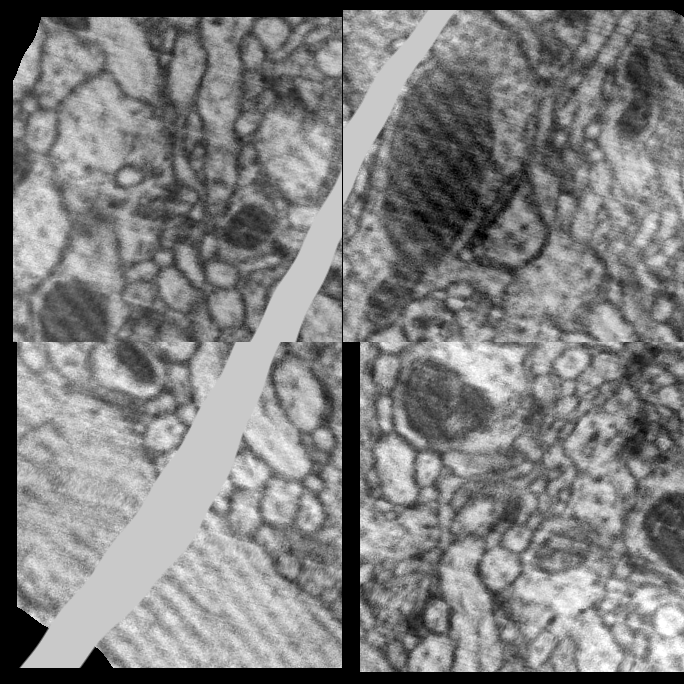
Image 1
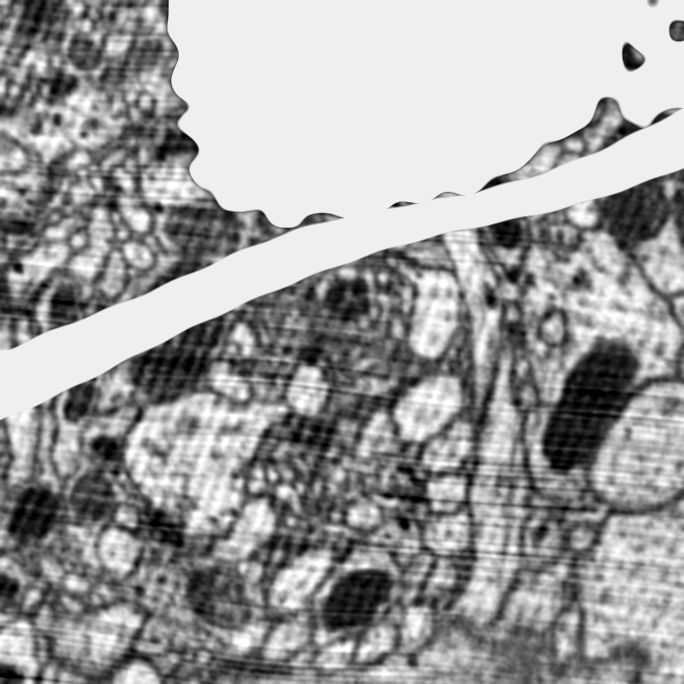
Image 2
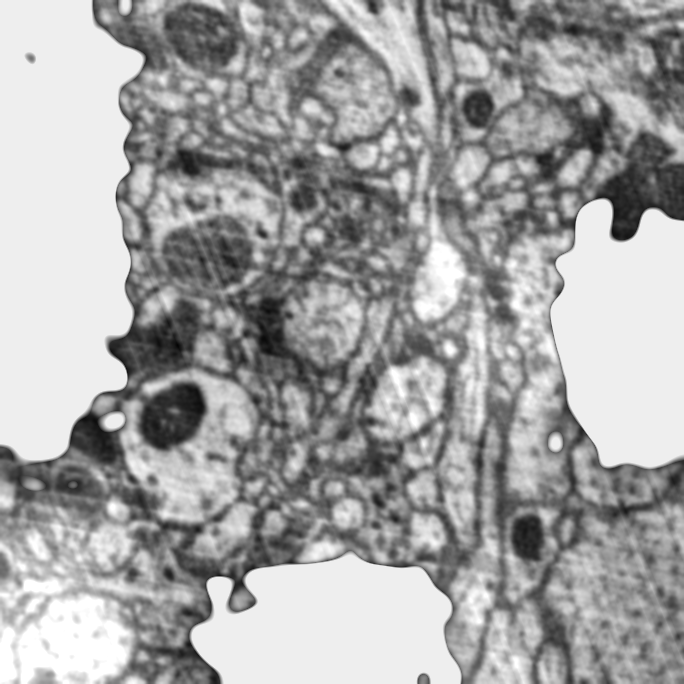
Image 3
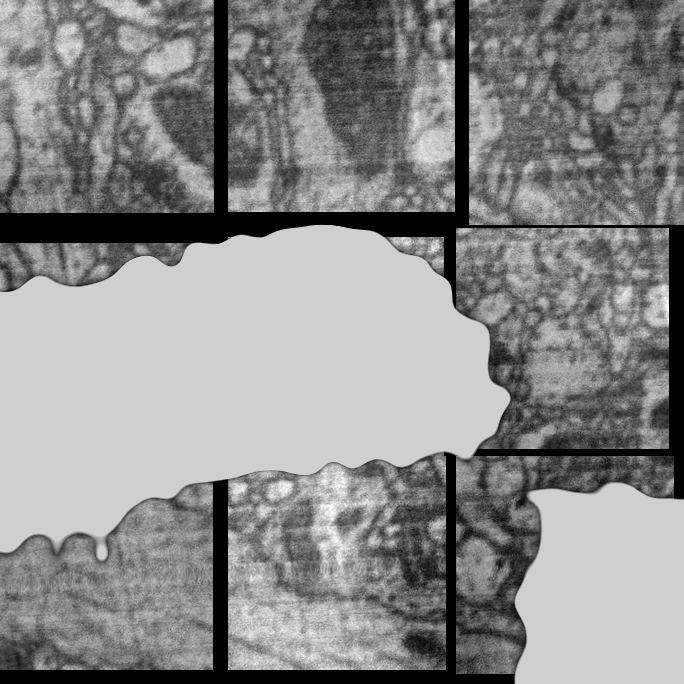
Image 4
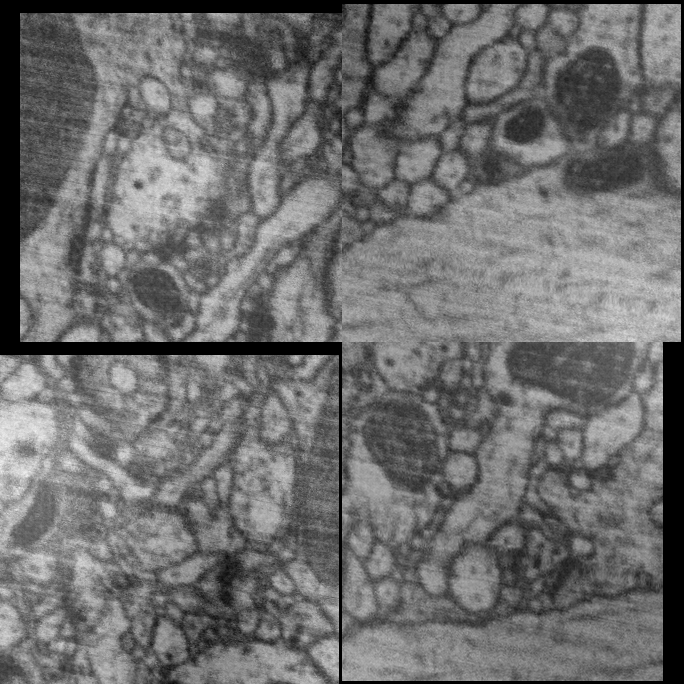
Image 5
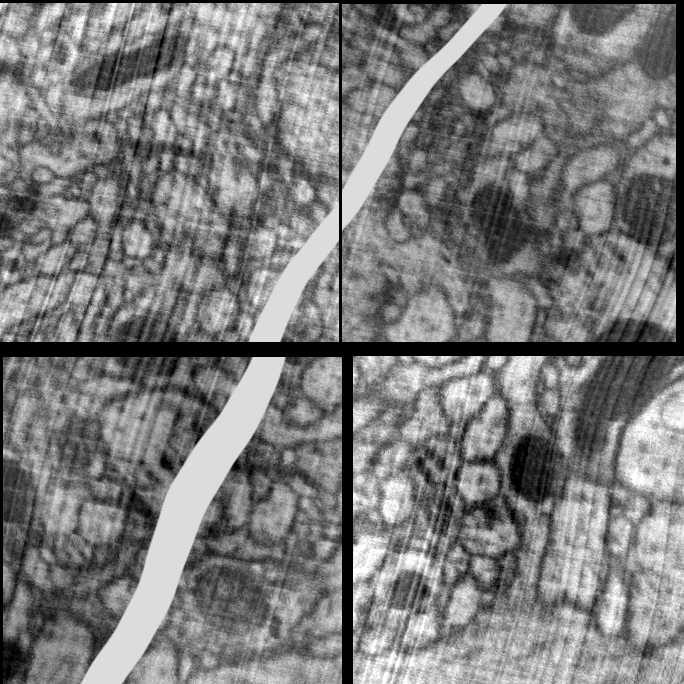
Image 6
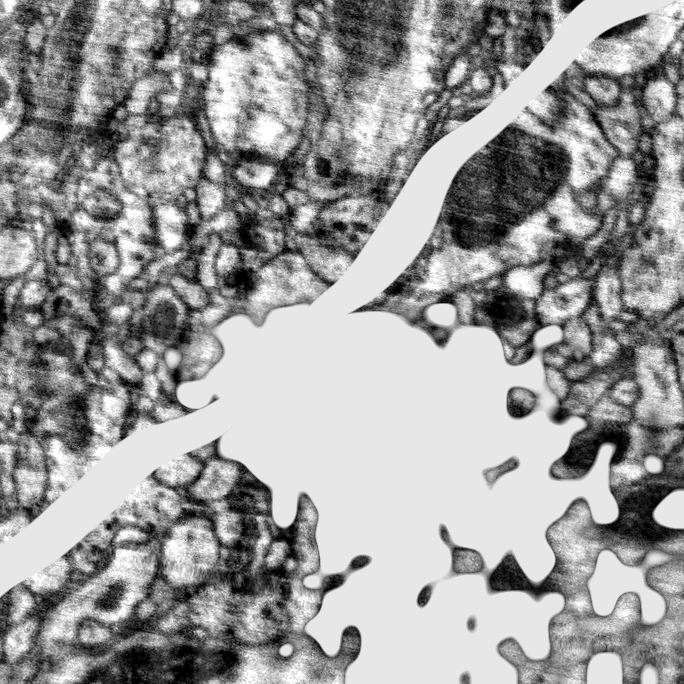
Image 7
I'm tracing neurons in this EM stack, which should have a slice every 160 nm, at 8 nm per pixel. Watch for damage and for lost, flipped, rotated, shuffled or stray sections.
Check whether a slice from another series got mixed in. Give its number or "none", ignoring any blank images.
none

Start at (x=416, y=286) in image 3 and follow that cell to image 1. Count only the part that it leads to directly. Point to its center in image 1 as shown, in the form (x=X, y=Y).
(x=322, y=321)

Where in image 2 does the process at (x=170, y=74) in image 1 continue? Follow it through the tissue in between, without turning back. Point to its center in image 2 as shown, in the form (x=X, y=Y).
(x=583, y=212)

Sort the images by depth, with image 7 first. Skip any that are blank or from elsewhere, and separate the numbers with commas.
7, 4, 5, 1, 6, 2, 3

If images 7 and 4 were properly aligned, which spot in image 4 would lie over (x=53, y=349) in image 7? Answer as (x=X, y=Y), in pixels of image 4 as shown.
(x=595, y=395)

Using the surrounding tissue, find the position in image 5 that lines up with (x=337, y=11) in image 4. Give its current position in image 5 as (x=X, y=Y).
(x=65, y=43)

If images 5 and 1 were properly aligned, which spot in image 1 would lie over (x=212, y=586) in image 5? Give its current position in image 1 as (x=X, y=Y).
(x=530, y=324)

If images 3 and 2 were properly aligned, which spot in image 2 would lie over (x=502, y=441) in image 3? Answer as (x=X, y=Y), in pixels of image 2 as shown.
(x=509, y=460)

